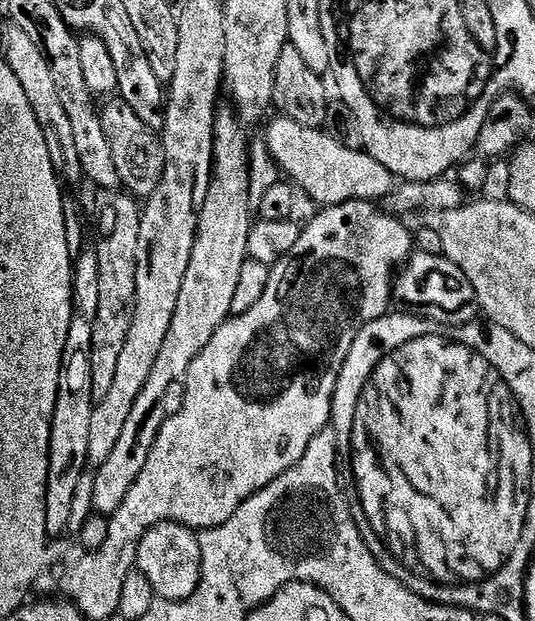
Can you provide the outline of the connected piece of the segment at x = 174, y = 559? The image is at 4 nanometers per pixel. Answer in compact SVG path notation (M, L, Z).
M156 524L136 551L136 568L160 600L188 600L200 584L200 538L184 524Z

